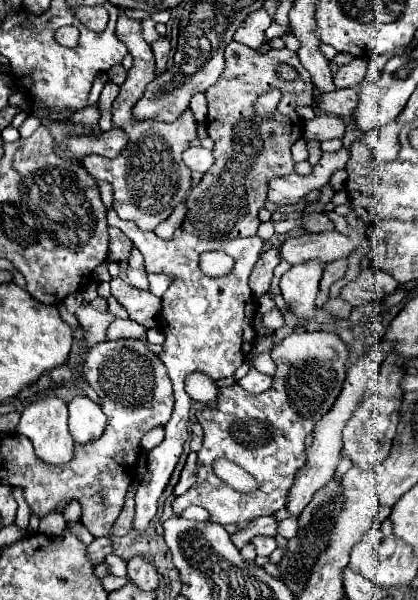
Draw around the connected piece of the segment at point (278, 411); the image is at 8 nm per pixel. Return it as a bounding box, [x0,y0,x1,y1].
[172,332,348,524]

